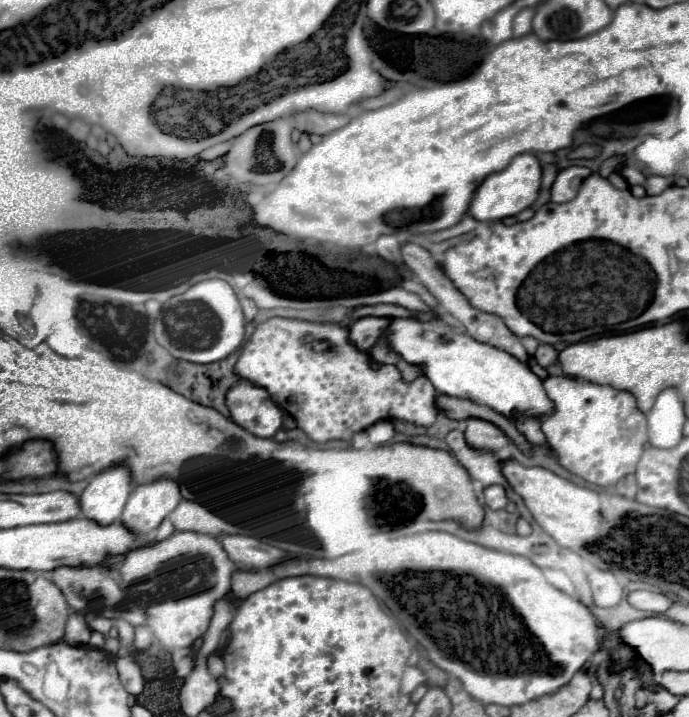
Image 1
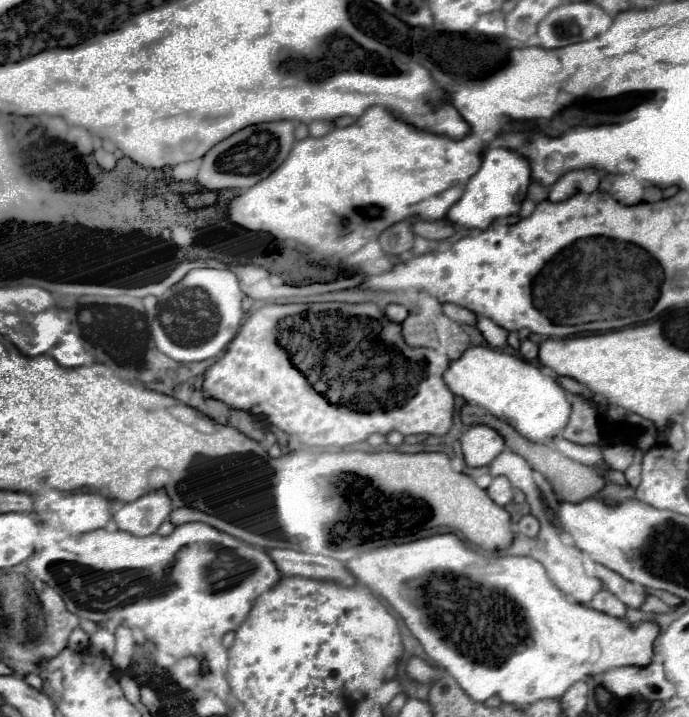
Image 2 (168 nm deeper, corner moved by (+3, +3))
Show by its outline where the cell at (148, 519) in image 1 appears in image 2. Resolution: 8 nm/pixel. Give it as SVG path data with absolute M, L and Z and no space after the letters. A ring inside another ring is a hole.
M164 489L150 491L136 501L124 503L114 513L114 521L120 531L132 535L152 535L158 531L162 521L168 519L172 511L172 501Z

